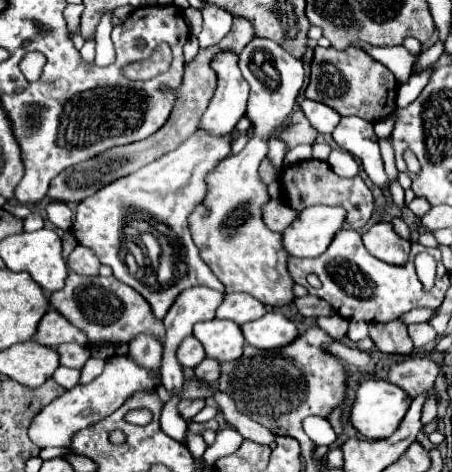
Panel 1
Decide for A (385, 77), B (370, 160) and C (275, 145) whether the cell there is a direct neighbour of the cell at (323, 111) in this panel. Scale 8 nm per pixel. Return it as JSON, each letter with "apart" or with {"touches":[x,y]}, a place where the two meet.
{"A":{"touches":[324,104]},"B":{"touches":[337,124]},"C":"apart"}

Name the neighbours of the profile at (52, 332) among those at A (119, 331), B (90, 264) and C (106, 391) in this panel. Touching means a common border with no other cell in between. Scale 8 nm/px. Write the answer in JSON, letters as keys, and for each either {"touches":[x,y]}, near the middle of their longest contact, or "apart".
{"A":{"touches":[71,322]},"B":"apart","C":"apart"}

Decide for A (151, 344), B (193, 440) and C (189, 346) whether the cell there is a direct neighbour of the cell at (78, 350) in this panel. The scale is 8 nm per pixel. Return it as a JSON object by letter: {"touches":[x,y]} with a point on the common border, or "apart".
{"A":"apart","B":"apart","C":"apart"}

